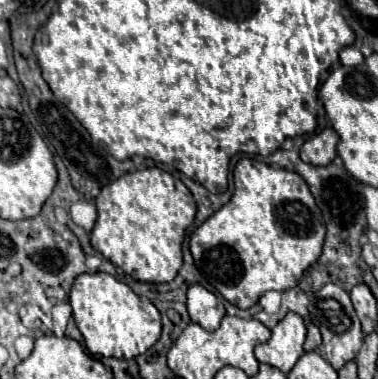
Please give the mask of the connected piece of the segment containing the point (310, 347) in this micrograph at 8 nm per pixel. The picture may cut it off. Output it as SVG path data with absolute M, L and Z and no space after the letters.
M307 325L307 341L305 341L305 351L315 351L321 345L321 333L315 325Z

